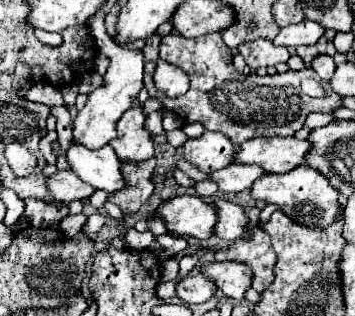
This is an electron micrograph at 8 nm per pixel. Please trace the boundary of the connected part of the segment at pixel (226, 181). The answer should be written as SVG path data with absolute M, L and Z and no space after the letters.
M231 163L231 165L211 173L209 179L219 185L221 193L239 193L243 189L249 189L255 183L255 179L259 179L263 173L265 171L261 171L261 167Z

